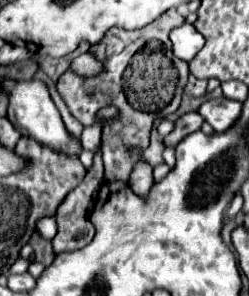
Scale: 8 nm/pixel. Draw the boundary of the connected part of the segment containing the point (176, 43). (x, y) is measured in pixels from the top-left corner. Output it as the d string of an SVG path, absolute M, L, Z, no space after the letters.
M182 24L170 32L170 42L172 42L172 52L176 58L190 62L196 52L204 46L204 36L196 30L194 24Z

